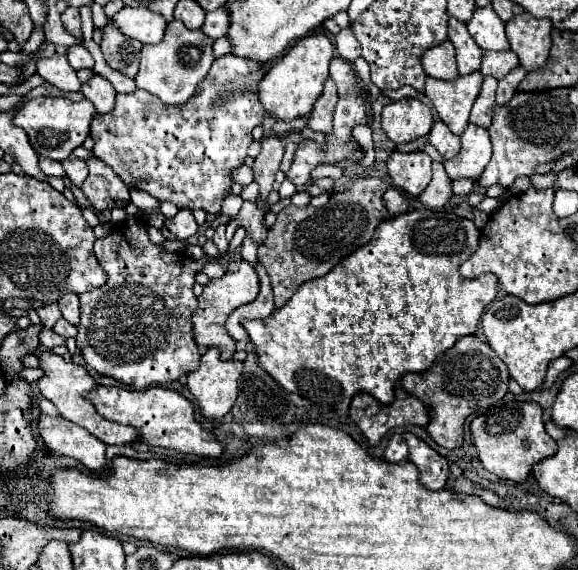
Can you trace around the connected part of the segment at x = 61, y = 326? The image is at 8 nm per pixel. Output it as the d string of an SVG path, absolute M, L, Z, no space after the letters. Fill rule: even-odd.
M61 317L57 323L55 323L53 331L55 331L55 333L59 333L61 337L65 337L65 339L67 339L67 337L75 337L75 335L77 335L77 329L75 329L75 325L71 325L69 321L65 321L63 317Z

